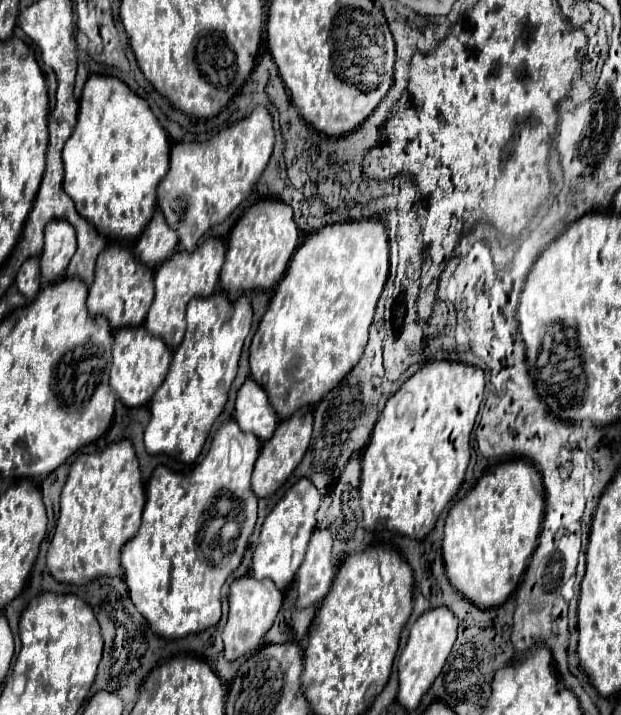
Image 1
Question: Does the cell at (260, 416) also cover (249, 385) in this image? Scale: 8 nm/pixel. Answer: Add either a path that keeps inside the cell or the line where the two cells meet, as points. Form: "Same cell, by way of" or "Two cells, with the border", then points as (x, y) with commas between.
Same cell, by way of (250, 407)

